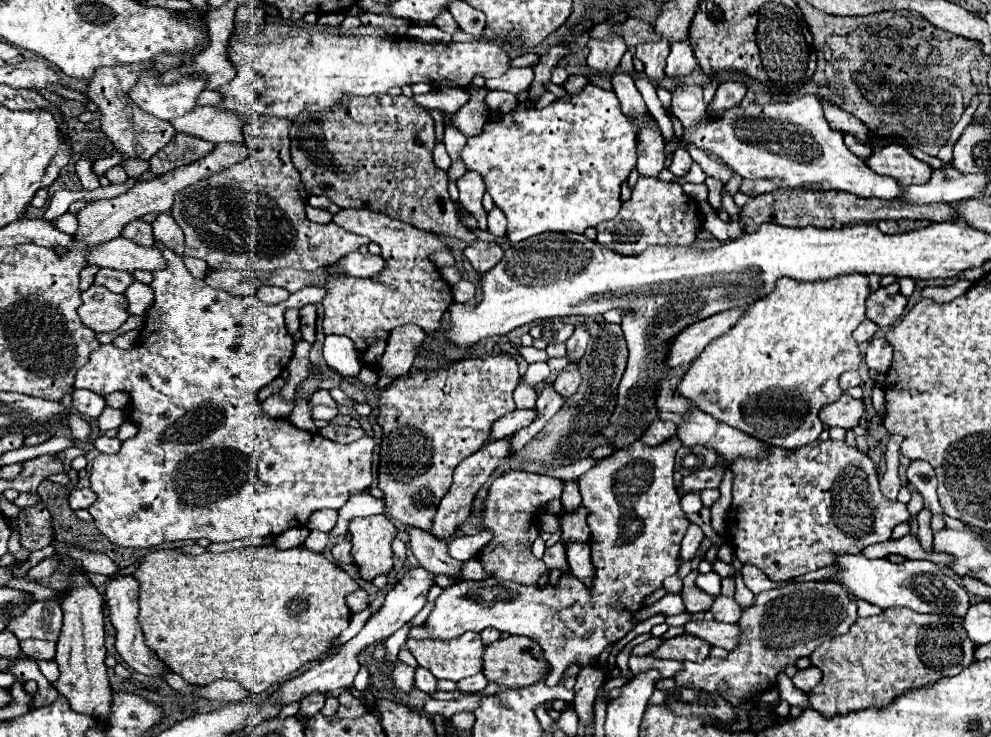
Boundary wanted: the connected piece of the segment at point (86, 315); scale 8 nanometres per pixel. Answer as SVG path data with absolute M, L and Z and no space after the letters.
M92 284L82 292L82 304L78 308L78 316L94 332L114 332L118 330L128 314L124 310L126 298L122 294L114 294L104 286Z

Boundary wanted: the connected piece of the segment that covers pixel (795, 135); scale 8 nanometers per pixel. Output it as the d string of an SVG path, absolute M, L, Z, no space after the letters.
M804 94L792 102L784 102L784 104L738 104L732 110L724 110L724 112L712 112L710 106L706 108L706 122L698 124L694 130L684 130L682 138L674 136L672 142L664 144L664 154L672 156L678 146L688 148L690 144L694 144L696 148L716 154L718 158L722 158L736 174L740 174L742 178L780 178L782 182L788 182L790 188L802 186L802 184L822 184L822 182L830 182L832 188L836 190L844 190L848 194L856 194L860 198L880 198L880 200L900 200L904 194L904 188L890 176L880 176L874 170L868 170L868 166L854 156L848 146L844 144L842 132L832 130L824 118L822 112L822 104L814 94Z

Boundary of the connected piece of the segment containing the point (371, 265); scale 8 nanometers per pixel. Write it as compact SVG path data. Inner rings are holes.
M352 252L340 258L340 262L330 264L332 268L338 268L342 274L358 276L358 278L372 278L384 268L384 258L382 256L372 256L372 254L362 254L362 252Z

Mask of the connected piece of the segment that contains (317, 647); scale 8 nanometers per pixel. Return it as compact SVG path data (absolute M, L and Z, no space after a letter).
M246 546L230 552L188 556L178 548L156 548L138 560L132 578L140 584L140 624L146 646L190 684L210 684L220 678L236 680L254 694L266 692L284 676L328 656L330 642L348 628L346 594L358 584L340 566L306 546L278 550L276 546Z

